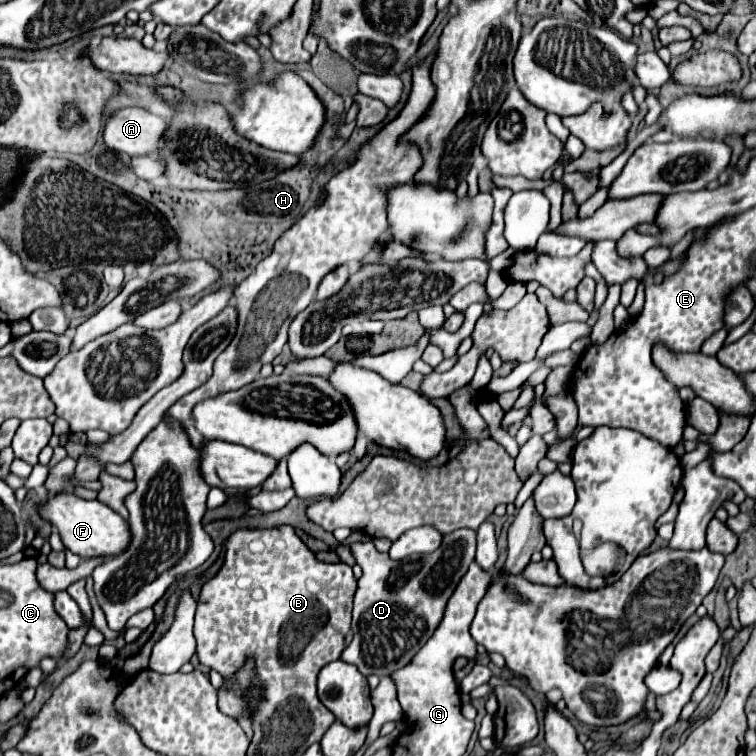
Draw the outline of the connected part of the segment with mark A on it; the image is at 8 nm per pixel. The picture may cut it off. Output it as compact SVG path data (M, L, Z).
M140 107L116 111L104 125L104 143L132 157L144 157L162 149L168 123Z

